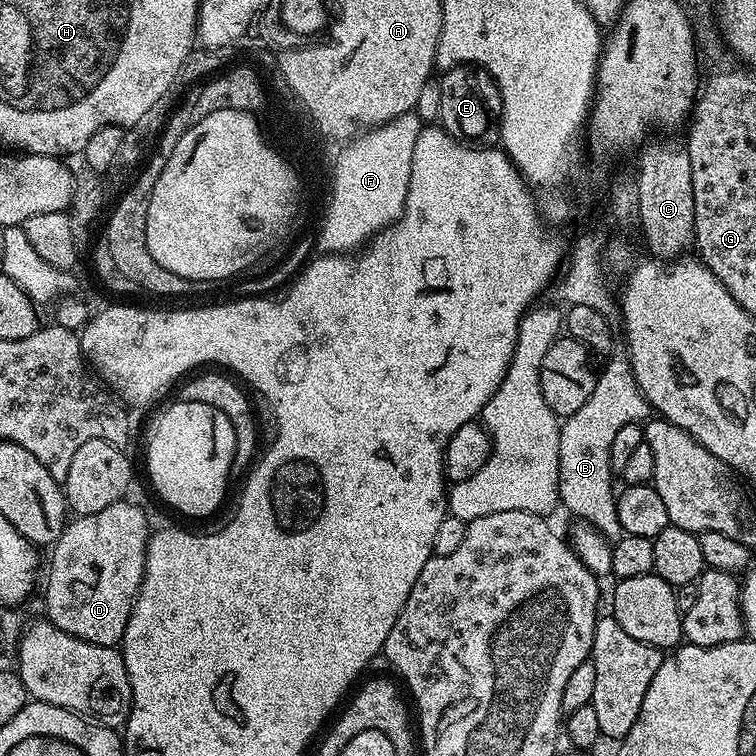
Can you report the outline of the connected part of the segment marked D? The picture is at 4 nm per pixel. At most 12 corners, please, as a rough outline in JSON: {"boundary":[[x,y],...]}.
{"boundary":[[127,499],[69,519],[51,545],[47,619],[124,639],[148,549]]}

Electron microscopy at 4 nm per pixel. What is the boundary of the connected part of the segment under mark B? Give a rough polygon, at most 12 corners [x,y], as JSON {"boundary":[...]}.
{"boundary":[[627,355],[560,425],[561,505],[615,542],[610,446],[654,409]]}

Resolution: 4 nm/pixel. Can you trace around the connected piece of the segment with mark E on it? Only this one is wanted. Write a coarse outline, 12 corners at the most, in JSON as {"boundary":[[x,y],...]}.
{"boundary":[[475,64],[439,77],[439,127],[488,146],[500,135],[502,98]]}

